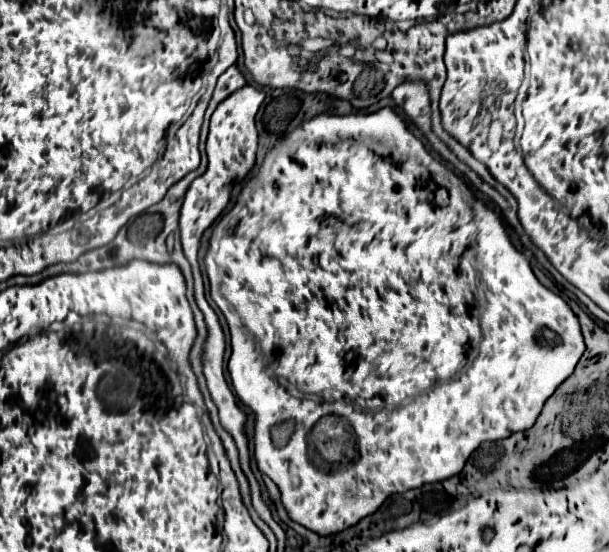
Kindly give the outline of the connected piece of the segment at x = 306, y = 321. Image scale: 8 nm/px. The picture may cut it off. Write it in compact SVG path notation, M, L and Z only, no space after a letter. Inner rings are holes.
M382 108L382 110L380 110L380 112L374 112L374 114L356 114L356 113L354 113L354 114L350 114L350 115L344 115L344 116L340 116L340 115L333 115L333 114L322 114L322 115L319 115L319 116L318 116L318 118L313 118L313 119L310 119L310 122L304 122L304 124L302 124L302 126L300 126L300 128L296 128L296 130L294 130L294 132L292 132L292 134L286 134L286 136L283 136L283 137L281 137L281 138L280 138L280 139L279 139L279 141L278 141L278 142L277 142L277 144L276 144L276 145L275 145L275 146L274 146L274 147L273 147L273 148L272 148L272 150L270 150L270 152L268 152L268 154L266 154L266 158L264 158L264 162L262 162L262 166L260 166L260 170L258 170L258 174L256 174L256 176L254 176L254 178L252 178L252 180L250 180L250 182L247 182L247 183L246 183L246 184L245 184L245 185L244 185L244 186L243 186L243 188L242 188L242 190L241 190L241 192L240 192L240 195L239 195L239 197L238 197L238 200L237 200L237 202L236 202L236 204L235 204L235 206L234 206L234 207L233 207L233 209L232 209L232 210L231 210L231 211L230 211L230 212L229 212L229 213L228 213L228 216L224 216L224 220L222 220L222 222L220 222L220 224L218 224L218 226L216 226L216 228L214 228L214 234L212 234L212 238L210 238L210 246L214 246L214 244L216 244L216 254L214 254L214 262L216 262L216 264L218 264L218 278L220 278L220 284L222 284L222 294L224 294L224 298L226 298L226 300L228 300L228 304L230 304L230 306L232 306L232 292L230 292L230 290L232 290L232 282L240 282L240 286L238 286L238 300L234 300L234 306L232 306L232 308L234 308L234 310L236 310L236 314L238 314L238 316L240 316L240 320L242 320L242 328L230 328L230 334L232 334L232 340L230 340L230 344L232 344L232 356L230 356L230 360L228 360L228 372L230 372L230 378L232 378L232 386L234 386L234 390L236 390L236 394L238 394L238 398L240 398L240 400L242 400L242 402L244 402L244 404L246 404L246 406L250 406L250 408L252 408L252 410L254 410L254 414L256 414L256 430L254 430L254 456L256 456L256 462L258 462L258 468L260 468L260 472L264 472L264 474L268 474L268 476L270 476L270 478L272 478L272 480L274 480L274 482L276 482L276 484L278 484L278 488L280 488L280 492L282 492L282 504L284 504L284 508L286 508L286 510L288 510L288 514L290 514L290 518L292 518L292 520L294 520L294 522L298 522L298 524L302 524L302 526L306 526L306 528L308 528L308 530L314 530L314 532L318 532L318 534L322 534L322 536L326 536L326 534L332 534L332 532L340 532L340 530L344 530L344 528L348 528L348 526L354 526L354 524L356 524L356 522L358 522L358 520L362 520L362 518L364 518L364 516L370 516L370 514L374 514L374 512L376 512L376 510L378 510L378 506L380 506L380 504L382 504L382 502L384 502L384 500L386 500L386 498L388 498L388 496L390 496L390 494L400 494L400 492L406 492L406 490L410 490L410 488L418 488L418 486L422 486L422 484L428 484L428 482L442 482L442 480L446 480L446 478L450 478L450 476L454 476L454 474L458 474L458 472L460 472L460 470L462 470L462 468L464 468L464 462L466 462L466 458L468 458L468 456L470 456L470 454L472 454L472 452L474 452L474 450L476 450L476 448L478 448L478 446L480 446L480 444L482 444L482 442L494 442L494 440L500 440L500 438L508 438L508 436L510 436L510 434L512 434L512 432L520 432L520 430L528 430L528 428L530 428L530 426L532 426L532 424L534 424L534 420L536 420L536 416L538 416L538 414L540 414L540 410L542 410L542 404L544 404L544 402L546 402L546 398L548 398L548 396L550 396L550 394L552 394L552 392L554 392L554 390L556 390L556 386L558 386L558 384L560 384L560 382L564 382L564 378L568 378L568 376L570 376L570 374L572 374L572 372L574 372L574 366L576 366L576 364L578 364L578 360L580 360L580 356L582 356L582 352L584 352L584 348L586 348L586 346L584 346L584 340L582 340L582 334L580 334L580 324L578 324L578 318L576 318L576 316L574 316L574 312L572 312L572 310L570 310L570 306L568 306L568 304L566 304L566 302L564 302L564 300L562 300L562 298L560 298L560 296L556 296L556 294L554 294L554 292L552 292L552 290L548 290L548 288L544 288L544 286L542 286L542 284L540 284L540 282L538 282L538 280L536 280L536 276L534 276L534 272L532 272L532 268L530 268L530 262L528 262L528 260L526 260L526 258L524 258L524 256L522 256L522 254L520 254L520 252L518 252L518 250L516 250L516 248L514 248L514 246L512 246L512 242L510 242L510 238L508 238L508 234L506 234L506 230L504 230L504 226L502 226L502 222L500 222L500 218L498 218L498 216L496 216L496 214L494 214L494 212L492 212L492 210L493 210L493 211L494 211L494 209L493 209L493 208L492 208L492 207L491 207L491 206L488 206L488 205L487 205L487 204L485 204L485 202L483 202L483 201L479 201L479 200L476 200L476 198L474 198L474 196L472 196L472 192L470 192L470 188L468 188L468 186L466 186L466 188L464 188L464 184L462 184L462 186L460 186L460 182L458 182L458 176L456 176L456 174L454 174L454 172L450 172L450 170L446 170L446 168L444 168L444 166L442 166L442 164L440 164L440 162L436 162L436 160L434 160L434 158L432 158L432 166L424 166L424 164L422 164L422 162L426 162L426 160L424 160L424 158L432 158L432 156L430 156L430 154L428 154L428 150L426 150L426 148L424 148L424 144L422 144L422 142L420 142L420 140L418 140L418 138L416 138L416 136L414 136L414 134L412 134L412 132L410 132L410 130L408 130L408 128L406 128L406 124L404 124L404 120L402 120L402 118L400 118L400 116L396 116L396 114L394 114L394 112L392 112L392 110L390 110L390 108ZM336 138L364 138L364 142L360 142L360 144L358 144L358 142L352 142L352 140L336 140ZM472 242L476 242L476 247L474 247L474 248L473 248L473 246L475 246L475 245L471 245L471 249L470 249L470 250L471 250L471 251L475 251L475 249L476 249L476 256L475 256L475 258L476 258L476 270L478 270L478 279L479 279L479 283L480 283L480 282L482 282L482 284L481 284L481 283L480 283L480 284L479 284L479 285L478 285L478 286L476 286L476 287L470 287L470 290L471 290L471 292L472 292L472 293L473 293L473 295L474 295L474 296L472 296L472 294L470 294L470 290L468 290L468 286L466 286L466 280L464 280L464 278L462 278L462 274L460 274L460 256L462 256L462 252L464 252L464 250L466 250L466 246L468 246L468 244L472 244ZM242 256L258 256L258 260L254 260L254 266L238 266L238 264L242 264L242 262L236 262L236 260L234 260L234 258L242 258ZM262 274L268 274L268 284L266 284L266 282L262 282L262 278L260 278L260 276L262 276ZM474 298L475 298L475 301L476 301L476 303L477 303L477 305L478 305L478 307L479 307L479 310L480 310L480 312L481 312L481 314L480 314L480 316L478 316L478 318L474 318L474 314L470 314L470 310L472 310L472 304L474 304ZM472 348L478 348L478 354L476 354L476 356L474 356L474 360L472 360L472 364L468 364L468 366L466 366L466 368L464 368L464 370L462 370L462 372L460 372L460 374L458 374L458 368L462 368L462 364L464 364L464 358L466 358L466 352L468 352L468 350L472 350ZM276 376L282 376L282 378L286 378L286 380L290 380L290 382L292 382L292 384L296 384L296 386L300 386L300 390L302 390L302 392L304 392L304 394L316 394L316 396L310 396L310 398L308 398L308 400L304 400L304 398L294 398L294 396L292 396L292 394L290 394L290 392L288 392L288 390L286 390L286 388L284 388L284 386L282 386L282 384L280 384L280 382L278 382L278 378L276 378ZM346 400L348 400L348 402L350 402L350 404L352 404L352 406L354 406L354 410L356 410L356 408L360 408L360 410L358 410L358 412L352 412L352 414L348 414L348 412L350 412L350 410L352 410L352 408L346 408L346 412L344 412L344 410L342 410L342 408L344 408L344 404L338 404L338 402L346 402ZM326 414L340 414L340 416L346 416L346 418L348 418L348 422L350 422L350 426L352 426L352 430L354 430L354 434L356 434L356 438L358 438L358 458L356 458L356 460L354 460L354 462L352 462L352 464L350 464L350 466L348 466L348 468L344 468L344 470L336 470L336 472L320 472L320 470L316 470L316 466L312 466L312 462L310 462L310 460L308 460L308 452L306 452L306 432L308 432L308 430L310 430L310 428L312 428L312 426L314 426L314 422L316 422L316 420L318 420L318 416L326 416Z

